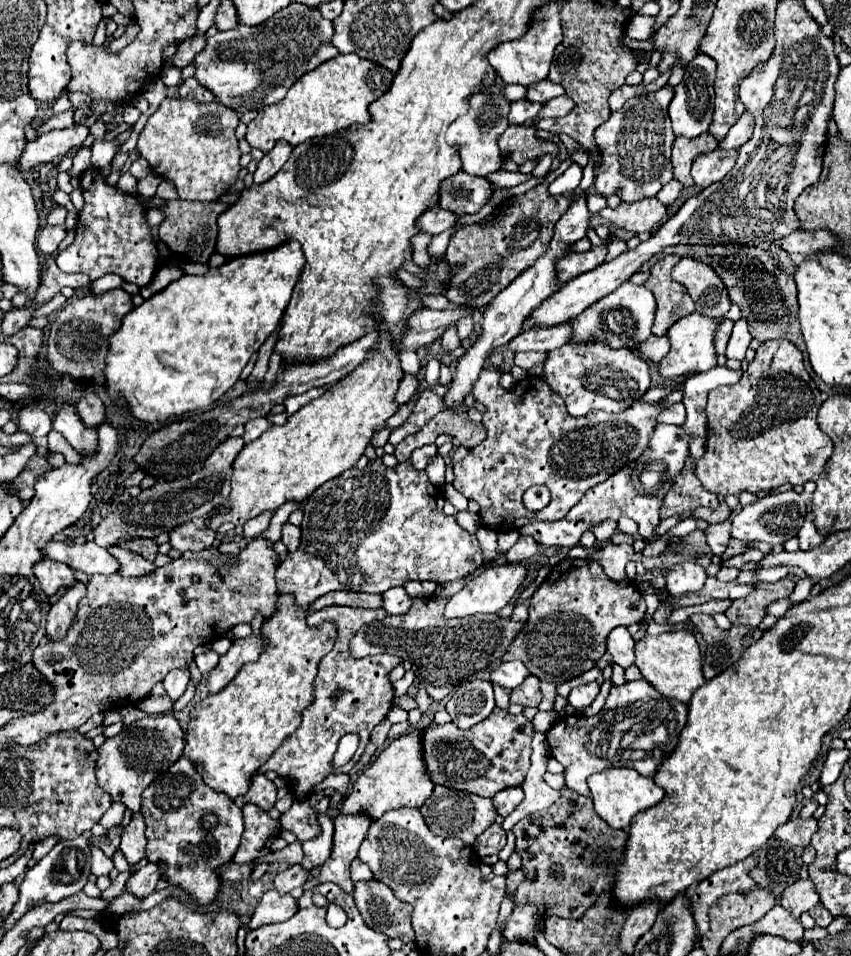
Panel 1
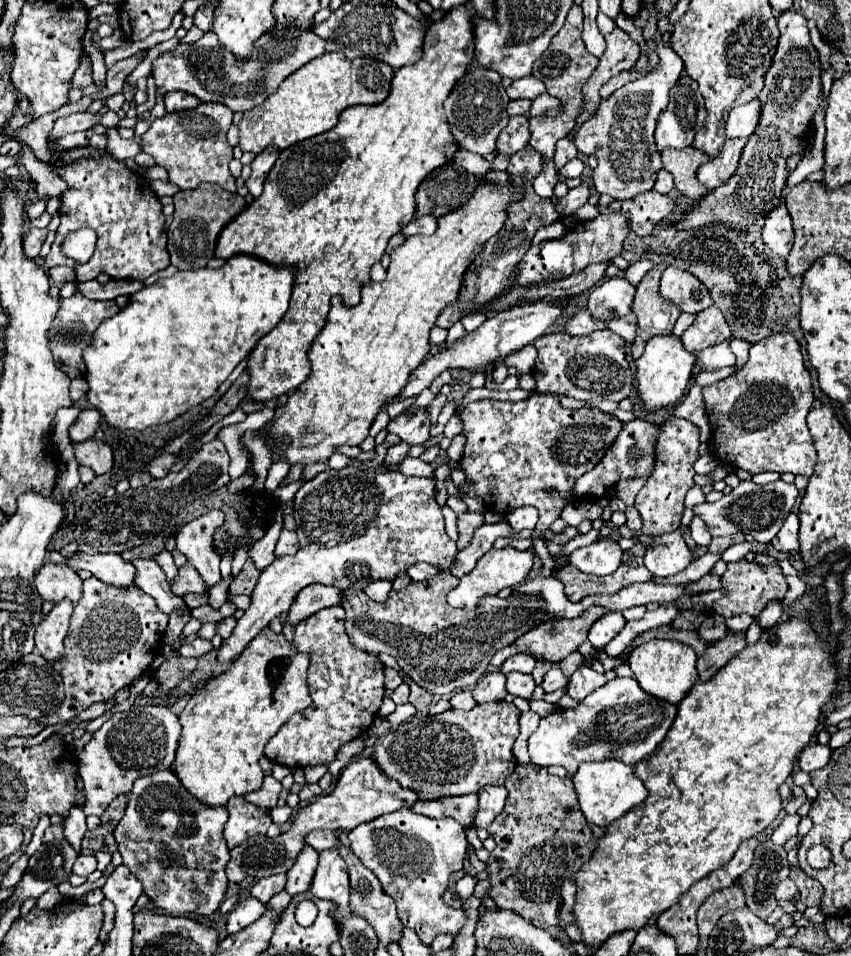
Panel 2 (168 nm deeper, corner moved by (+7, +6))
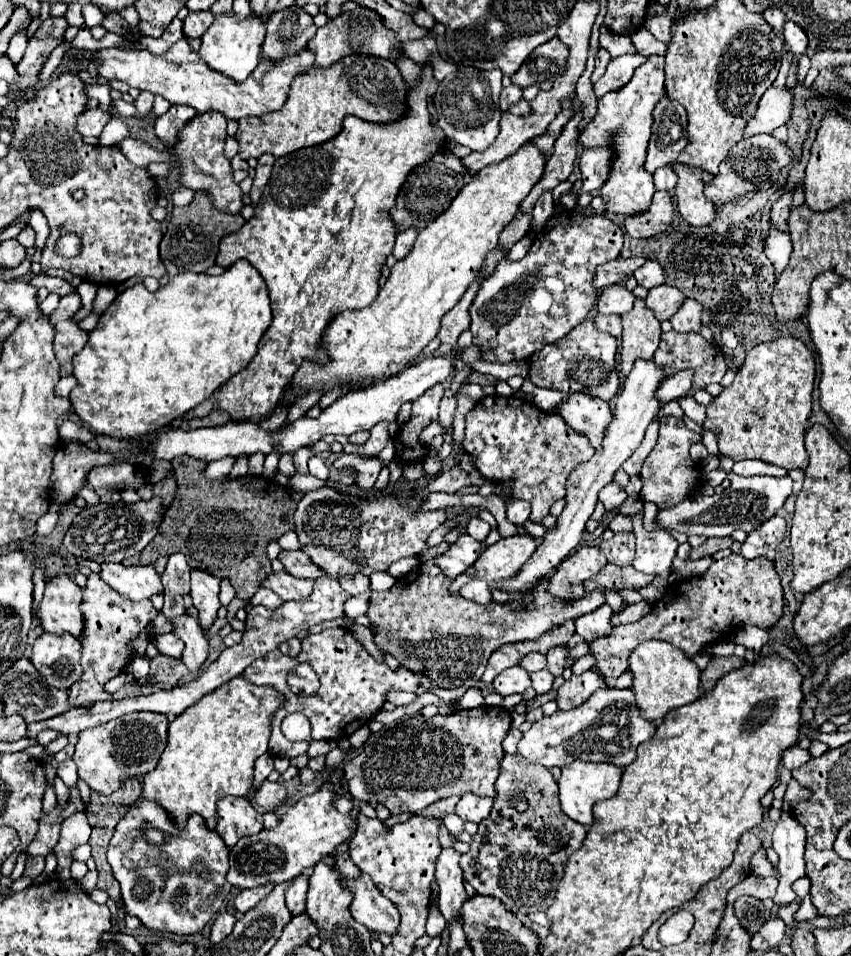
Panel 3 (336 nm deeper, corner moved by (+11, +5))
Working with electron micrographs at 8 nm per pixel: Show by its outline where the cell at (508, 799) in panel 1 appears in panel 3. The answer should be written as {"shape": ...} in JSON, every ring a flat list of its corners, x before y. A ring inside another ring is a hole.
{"shape":[[465,793,459,803,455,813,463,819,463,821,473,821,473,823,481,823,483,819,489,817,493,807,493,799,489,797,479,797,473,793]]}

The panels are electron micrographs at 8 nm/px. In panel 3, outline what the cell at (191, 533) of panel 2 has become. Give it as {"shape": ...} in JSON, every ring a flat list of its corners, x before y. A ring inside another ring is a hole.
{"shape":[[191,571,191,597,193,597,195,609,199,611,197,621,201,629,209,631,221,607,219,579,213,579,213,575,205,575,203,571]]}

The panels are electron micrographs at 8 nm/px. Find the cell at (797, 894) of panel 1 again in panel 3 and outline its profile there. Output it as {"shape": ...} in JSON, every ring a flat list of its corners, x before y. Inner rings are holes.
{"shape":[[749,875,737,887,733,887,733,891,729,891,729,903,733,903,741,895,751,895,755,899,767,899,767,897,775,897,775,893,777,893,777,877]]}

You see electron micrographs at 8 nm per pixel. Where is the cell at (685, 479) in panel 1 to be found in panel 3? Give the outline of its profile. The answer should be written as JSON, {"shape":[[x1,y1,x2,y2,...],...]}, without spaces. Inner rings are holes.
{"shape":[[661,417,659,439,641,469,643,489,639,493,641,501,653,501,657,507,671,507,685,501,691,491,701,483,701,471,697,463,689,457,689,447,699,443,701,437,685,427,685,423,677,417]]}

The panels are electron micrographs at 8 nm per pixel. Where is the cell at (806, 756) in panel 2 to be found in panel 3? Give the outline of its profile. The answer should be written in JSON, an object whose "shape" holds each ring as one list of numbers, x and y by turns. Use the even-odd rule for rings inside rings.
{"shape":[[793,745,793,747,789,747,787,751,781,753,781,767,785,767,785,769,791,771,791,769,795,769,795,767,805,765,805,761,809,761,809,759,811,759,809,751]]}

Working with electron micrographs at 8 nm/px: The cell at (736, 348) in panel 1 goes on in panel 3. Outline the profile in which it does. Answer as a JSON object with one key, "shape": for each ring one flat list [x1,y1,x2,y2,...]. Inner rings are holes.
{"shape":[[679,371,677,375,665,379,657,387,657,399,661,403,669,403,673,399,679,399,679,397,687,395,689,389,691,389,691,371]]}

